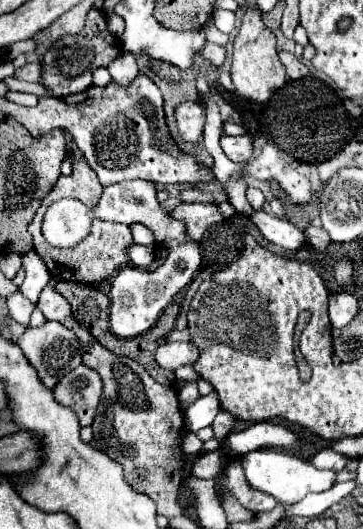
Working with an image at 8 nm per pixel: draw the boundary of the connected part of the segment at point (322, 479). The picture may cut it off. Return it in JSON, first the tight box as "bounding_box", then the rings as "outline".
{"bounding_box":[241,450,337,504],"outline":[[[253,450],[247,452],[241,458],[241,466],[247,478],[247,484],[259,492],[265,492],[273,496],[279,504],[297,504],[305,494],[309,492],[323,492],[329,490],[335,482],[337,472],[331,470],[319,470],[313,464],[291,456],[287,452],[275,452],[275,450]]]}

